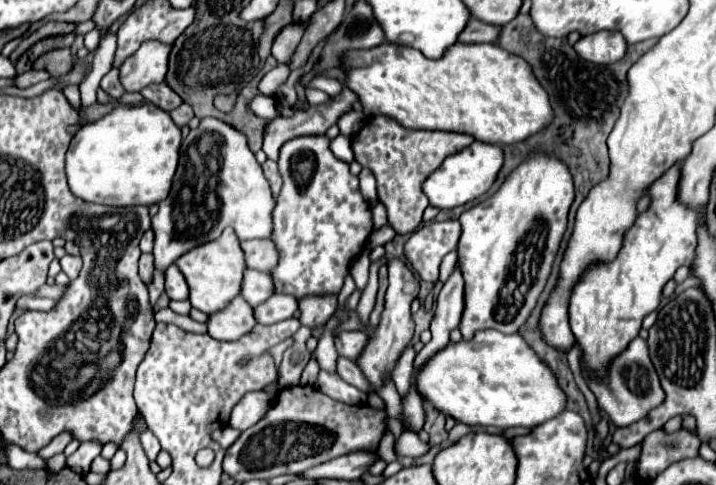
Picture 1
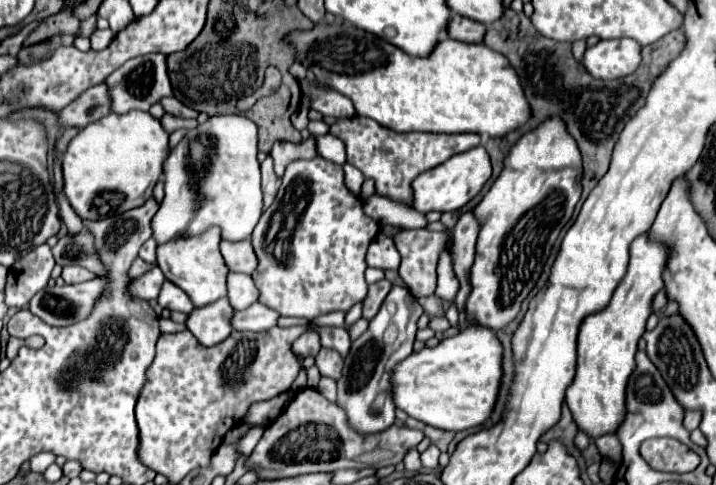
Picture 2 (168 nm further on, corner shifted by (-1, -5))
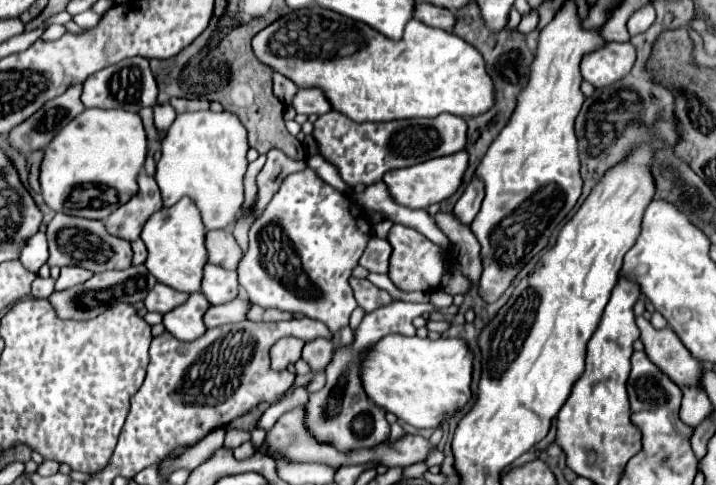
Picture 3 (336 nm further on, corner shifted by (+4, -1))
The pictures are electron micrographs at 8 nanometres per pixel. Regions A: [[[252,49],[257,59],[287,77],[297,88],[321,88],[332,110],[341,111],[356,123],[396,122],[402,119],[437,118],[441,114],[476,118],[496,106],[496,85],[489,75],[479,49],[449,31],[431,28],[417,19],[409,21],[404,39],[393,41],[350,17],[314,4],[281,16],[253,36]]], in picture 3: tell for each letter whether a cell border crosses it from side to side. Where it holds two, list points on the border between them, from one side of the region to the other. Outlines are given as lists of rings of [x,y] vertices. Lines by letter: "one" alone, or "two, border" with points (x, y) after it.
A: one

